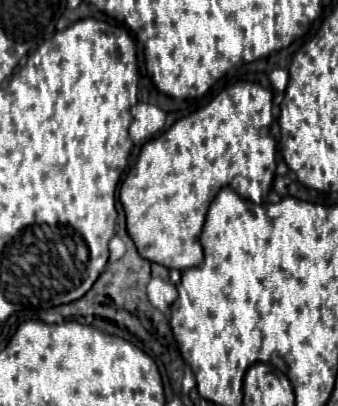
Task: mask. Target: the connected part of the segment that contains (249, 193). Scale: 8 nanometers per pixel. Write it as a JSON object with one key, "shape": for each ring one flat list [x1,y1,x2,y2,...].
{"shape":[[239,82,239,84,233,84,233,86,227,86,225,90,221,90,207,106,191,112,189,116,177,120,169,130,165,130,163,134,159,134,157,138,151,138,143,144,141,152,139,152,139,160,135,164,135,168,127,174,127,178,123,180,121,184,121,190,119,190,119,198,121,198,121,204,123,204,123,210,125,210,125,216,127,216,127,232,129,236,133,238,139,254,145,258,145,260,151,260,151,262,157,262,157,264,163,264,167,268,177,268,177,270,185,270,185,268,195,268,203,262,203,248,201,248,201,228,203,228,203,222,205,222,205,214,209,210,209,204,211,200,217,196,217,192,223,188,223,186,231,186,233,190,237,190,241,196,249,198,251,202,257,202,261,204,265,198,267,198,267,192,271,188,271,182,273,182,273,176,275,176,275,138,271,136,269,128,271,128,271,122,273,122,273,114,271,114,271,100,273,100,273,92,263,88,261,84,257,82]]}

